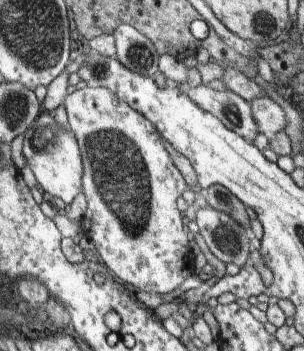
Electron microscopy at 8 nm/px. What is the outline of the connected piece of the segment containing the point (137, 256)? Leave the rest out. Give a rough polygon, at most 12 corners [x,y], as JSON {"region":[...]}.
{"region":[[104,87],[64,105],[81,220],[126,287],[196,276],[188,177],[146,116]]}

